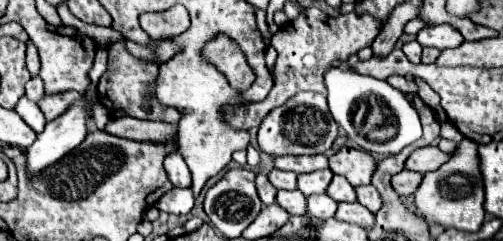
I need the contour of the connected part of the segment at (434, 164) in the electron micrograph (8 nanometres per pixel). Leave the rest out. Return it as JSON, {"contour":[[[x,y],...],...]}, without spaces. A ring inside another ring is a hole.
{"contour":[[[424,146],[424,148],[418,148],[410,154],[410,158],[406,160],[406,168],[424,174],[424,172],[438,170],[448,160],[450,160],[450,154],[444,154],[440,148]]]}

